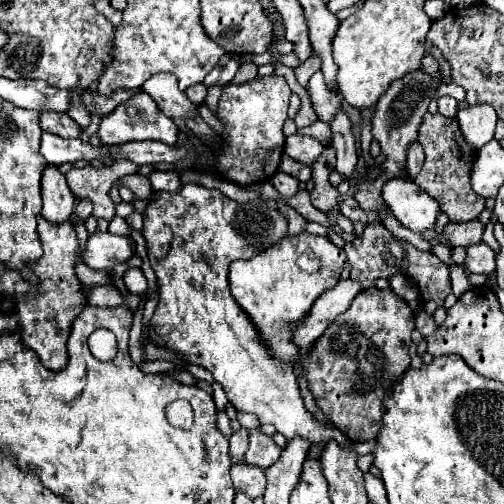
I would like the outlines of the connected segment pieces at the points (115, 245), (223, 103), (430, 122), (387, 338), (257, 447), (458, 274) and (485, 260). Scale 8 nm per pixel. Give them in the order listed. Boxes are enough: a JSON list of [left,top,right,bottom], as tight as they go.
[[82,230,132,270],[214,76,292,186],[416,112,484,222],[300,288,414,442],[246,426,282,468],[450,266,472,296],[466,242,496,274]]

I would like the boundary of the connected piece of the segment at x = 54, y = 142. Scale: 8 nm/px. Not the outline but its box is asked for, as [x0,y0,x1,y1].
[40,132,102,166]

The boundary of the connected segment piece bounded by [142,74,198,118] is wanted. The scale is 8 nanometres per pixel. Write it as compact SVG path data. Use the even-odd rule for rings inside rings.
M156 74L144 82L142 90L150 94L158 108L170 118L196 118L198 106L188 100L188 96L178 88L178 80L172 74Z

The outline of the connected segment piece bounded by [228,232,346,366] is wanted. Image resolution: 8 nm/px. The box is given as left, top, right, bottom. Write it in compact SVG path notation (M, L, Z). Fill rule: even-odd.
M302 232L298 236L284 238L280 244L250 260L236 260L230 264L230 292L252 320L260 340L276 360L290 362L290 366L294 366L300 350L292 342L292 328L308 316L314 300L322 292L338 284L344 262L346 254L342 248L334 246L324 236Z

